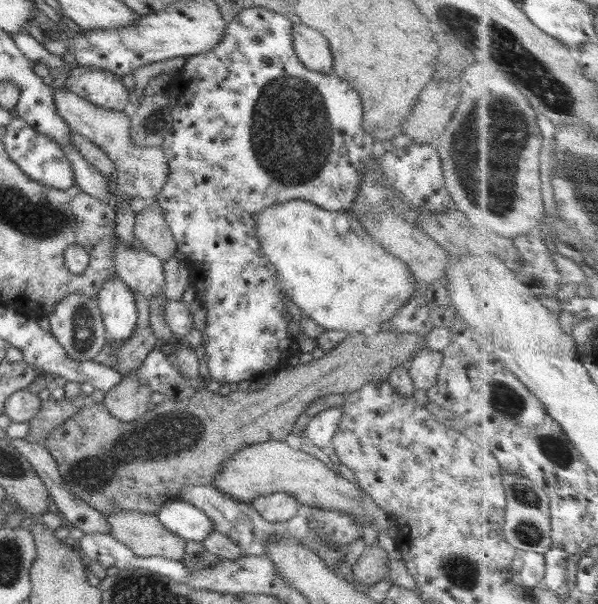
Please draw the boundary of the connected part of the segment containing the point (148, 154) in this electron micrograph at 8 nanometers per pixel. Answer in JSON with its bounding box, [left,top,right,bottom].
[53,87,169,202]

